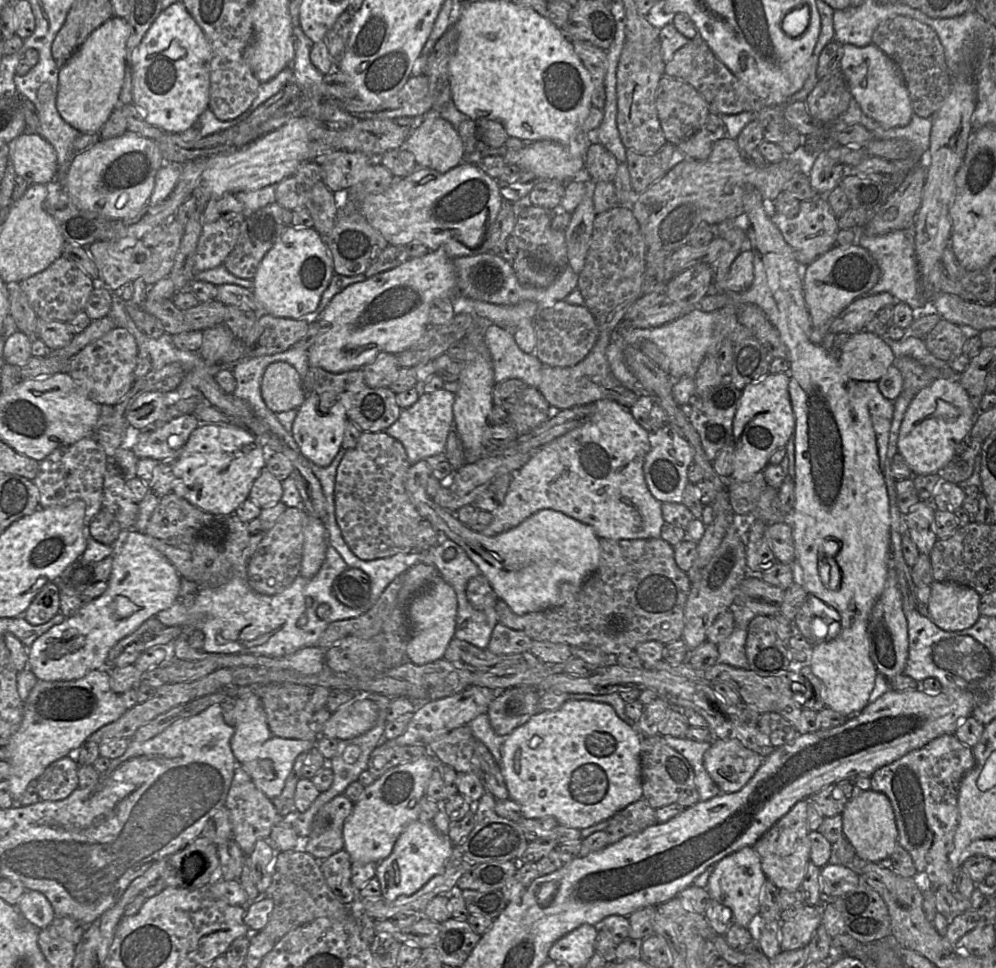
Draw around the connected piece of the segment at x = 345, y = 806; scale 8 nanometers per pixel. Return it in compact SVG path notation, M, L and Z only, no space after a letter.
M340 794L323 805L313 819L309 836L301 847L319 861L344 849L344 823L352 812L354 803Z

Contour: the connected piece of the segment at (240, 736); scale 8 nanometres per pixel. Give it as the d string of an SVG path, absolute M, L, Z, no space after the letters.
M238 686L236 695L233 696L237 702L234 708L235 732L230 741L232 752L256 787L273 800L282 793L297 756L316 747L316 741L275 736L268 727L261 699L252 691L251 686Z

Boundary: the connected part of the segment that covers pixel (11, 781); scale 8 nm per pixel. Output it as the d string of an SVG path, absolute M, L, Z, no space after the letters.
M103 665L100 669L94 669L87 672L82 678L75 680L57 680L57 681L45 681L37 679L35 685L31 689L27 699L23 702L23 718L22 722L18 728L18 730L13 734L10 738L9 742L4 746L5 750L5 760L10 765L10 775L7 778L7 782L9 784L9 788L11 791L11 796L13 798L13 804L18 802L25 790L29 786L29 784L35 784L37 778L43 773L45 768L47 768L51 763L56 760L70 755L70 753L76 752L76 750L88 740L88 737L97 731L99 728L103 727L106 724L109 724L115 720L117 720L126 710L121 697L119 694L115 693L109 684L109 672L104 671L105 665Z

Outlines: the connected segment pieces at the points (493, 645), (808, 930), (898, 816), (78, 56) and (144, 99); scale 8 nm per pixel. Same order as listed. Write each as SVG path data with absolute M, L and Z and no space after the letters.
M498 622L491 634L487 650L496 655L518 654L530 650L532 639L522 631Z
M805 905L797 916L781 923L781 950L792 951L805 948L821 922L821 906Z
M945 734L931 740L922 748L913 750L907 753L906 755L904 755L903 757L899 758L898 760L879 768L870 777L871 790L885 794L890 800L890 803L894 811L895 823L896 823L897 832L898 832L898 838L897 838L898 845L900 845L910 854L917 872L925 873L927 875L927 880L930 882L933 888L937 888L939 886L946 886L951 892L952 892L952 889L954 888L955 872L953 872L950 867L948 855L953 848L954 835L958 825L959 786L965 774L969 772L973 766L974 766L974 756L973 756L972 748L961 743L955 737L954 734Z
M112 16L95 29L59 69L56 108L62 119L79 133L98 134L118 106L128 35L126 20Z
M182 2L162 10L131 57L132 103L142 112L144 121L165 133L180 134L192 127L208 108L211 58L211 47L206 36Z

